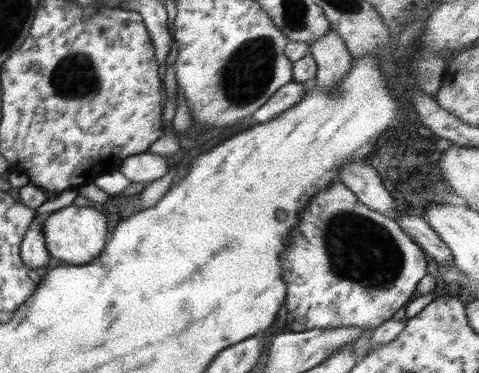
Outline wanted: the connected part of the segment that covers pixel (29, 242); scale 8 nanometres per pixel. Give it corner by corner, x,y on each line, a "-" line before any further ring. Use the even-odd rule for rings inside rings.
48,212
36,214
21,242
19,254
21,261
25,263
25,267
33,271
45,268
50,258
46,250
44,232
42,232
42,225
48,219
49,214

